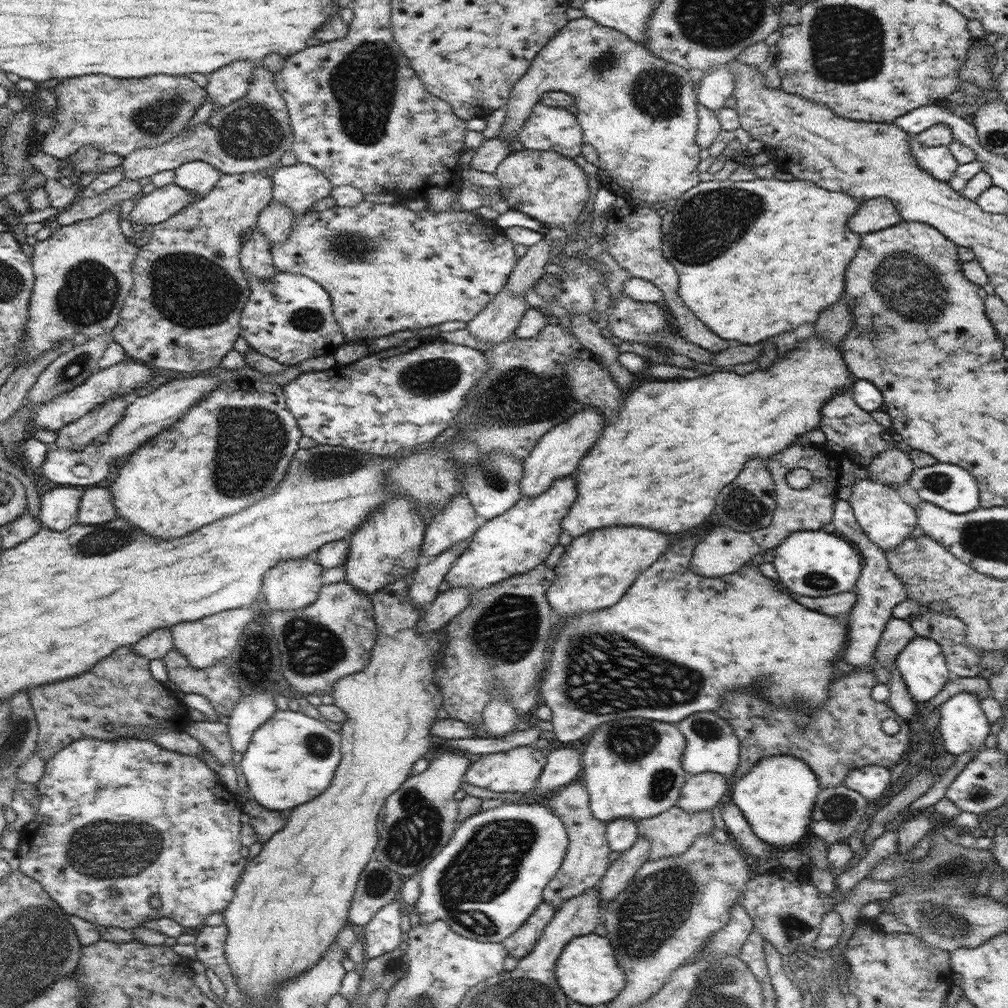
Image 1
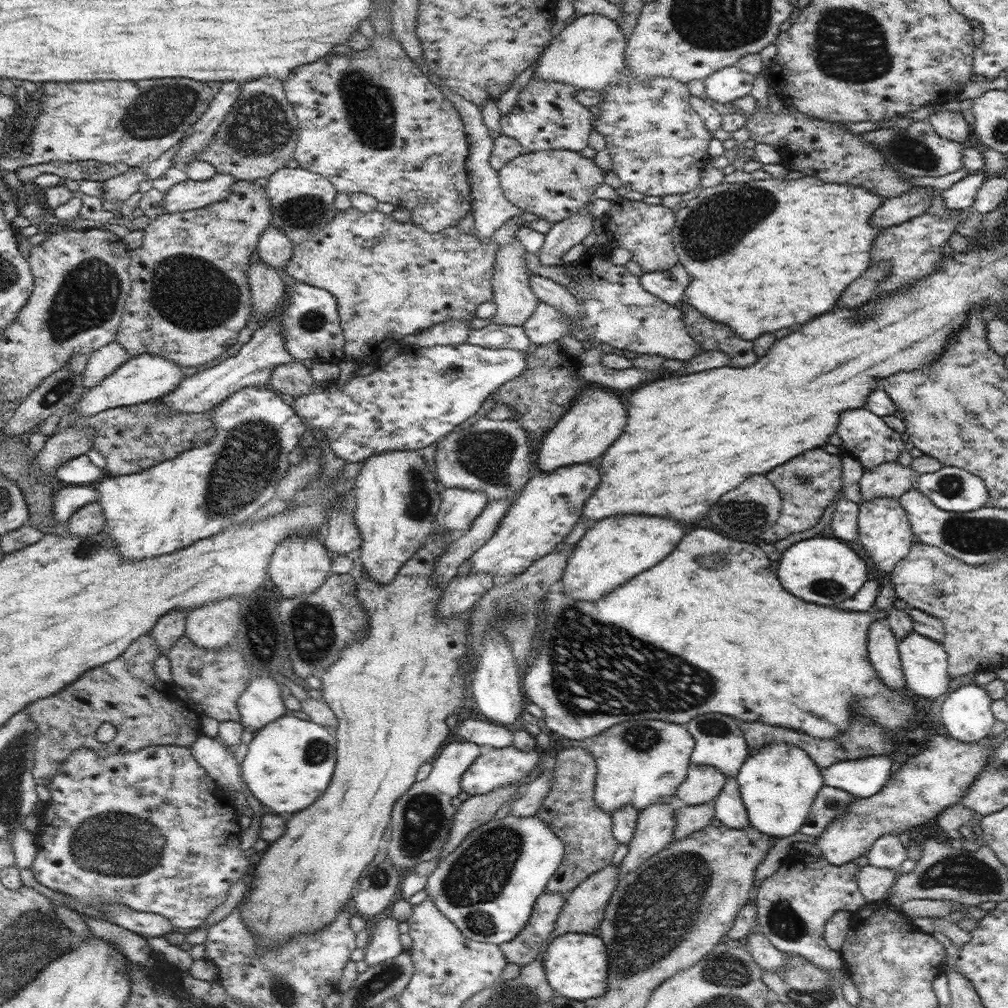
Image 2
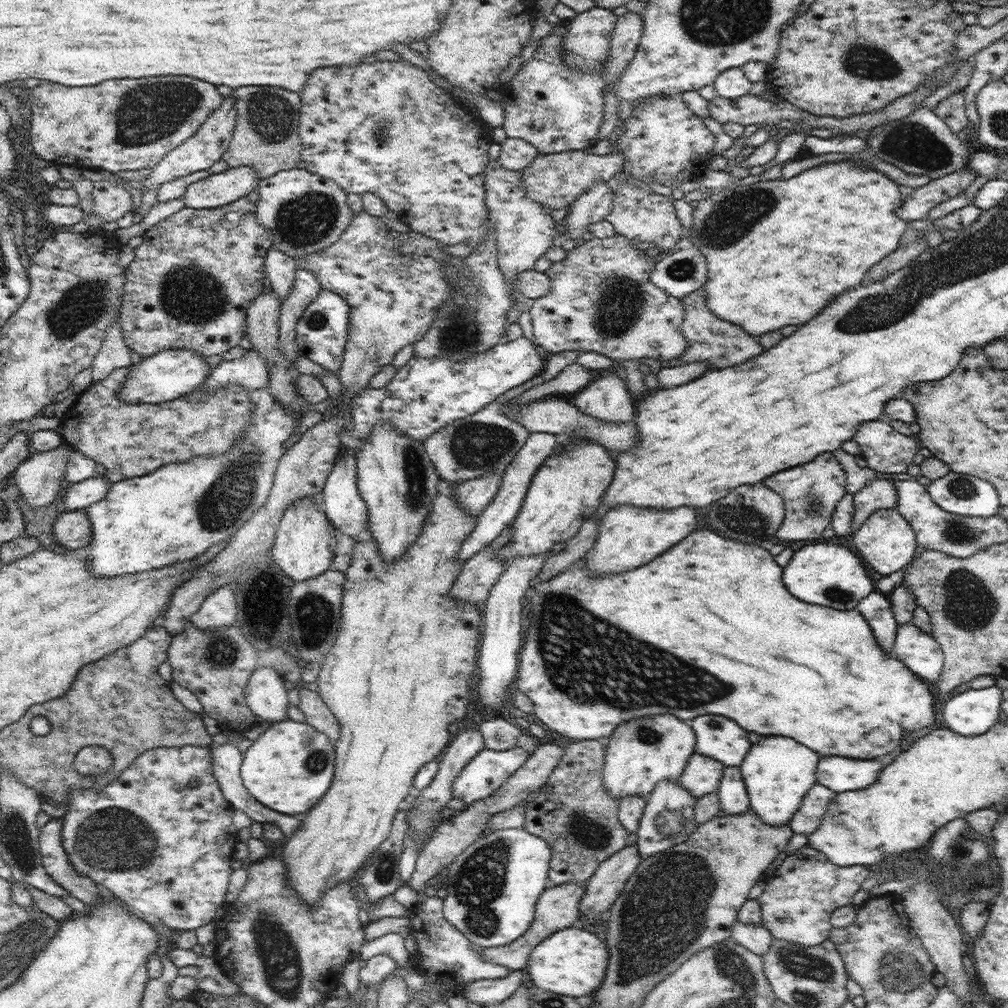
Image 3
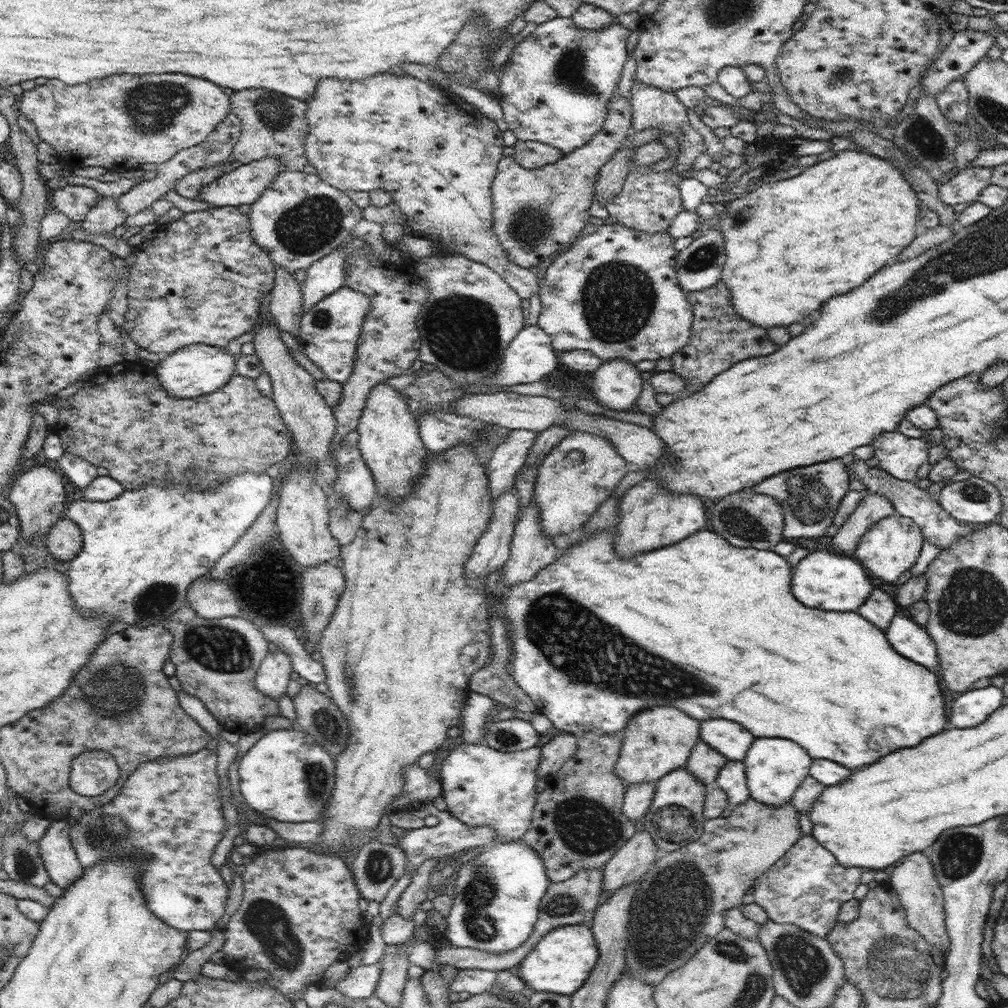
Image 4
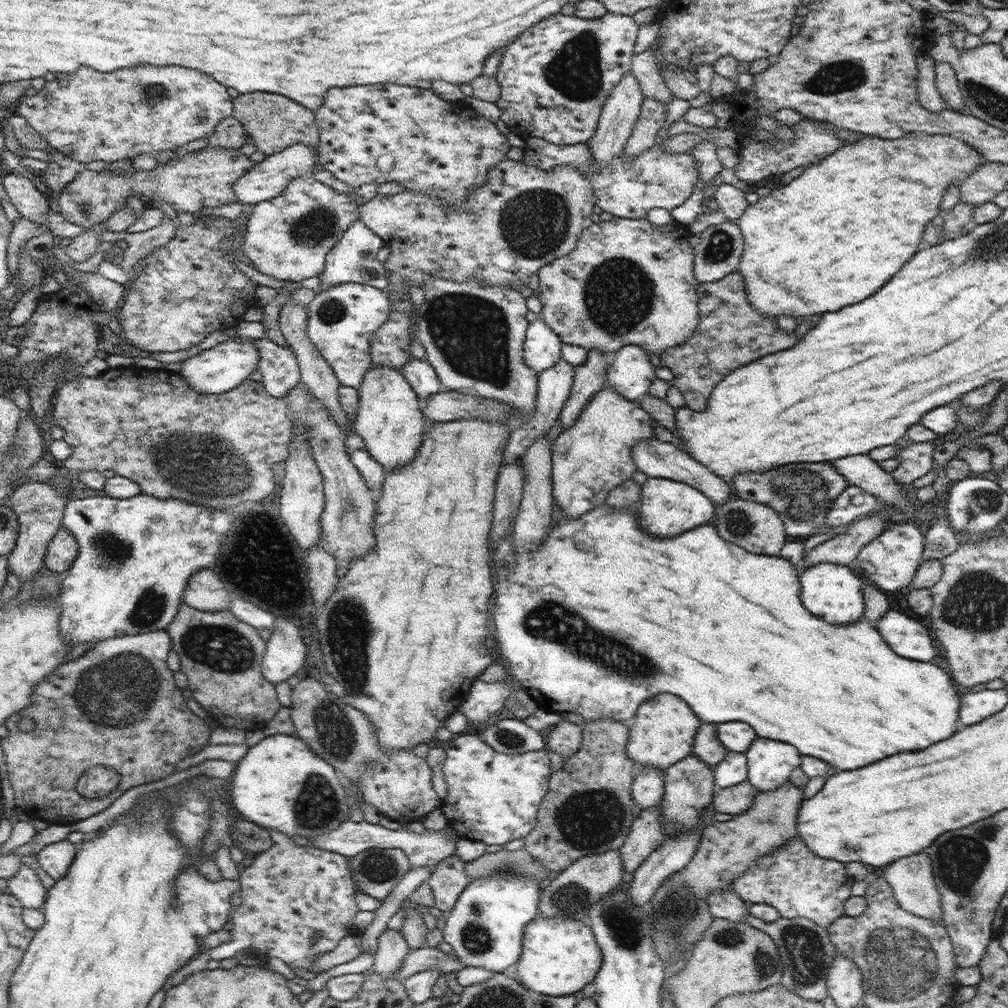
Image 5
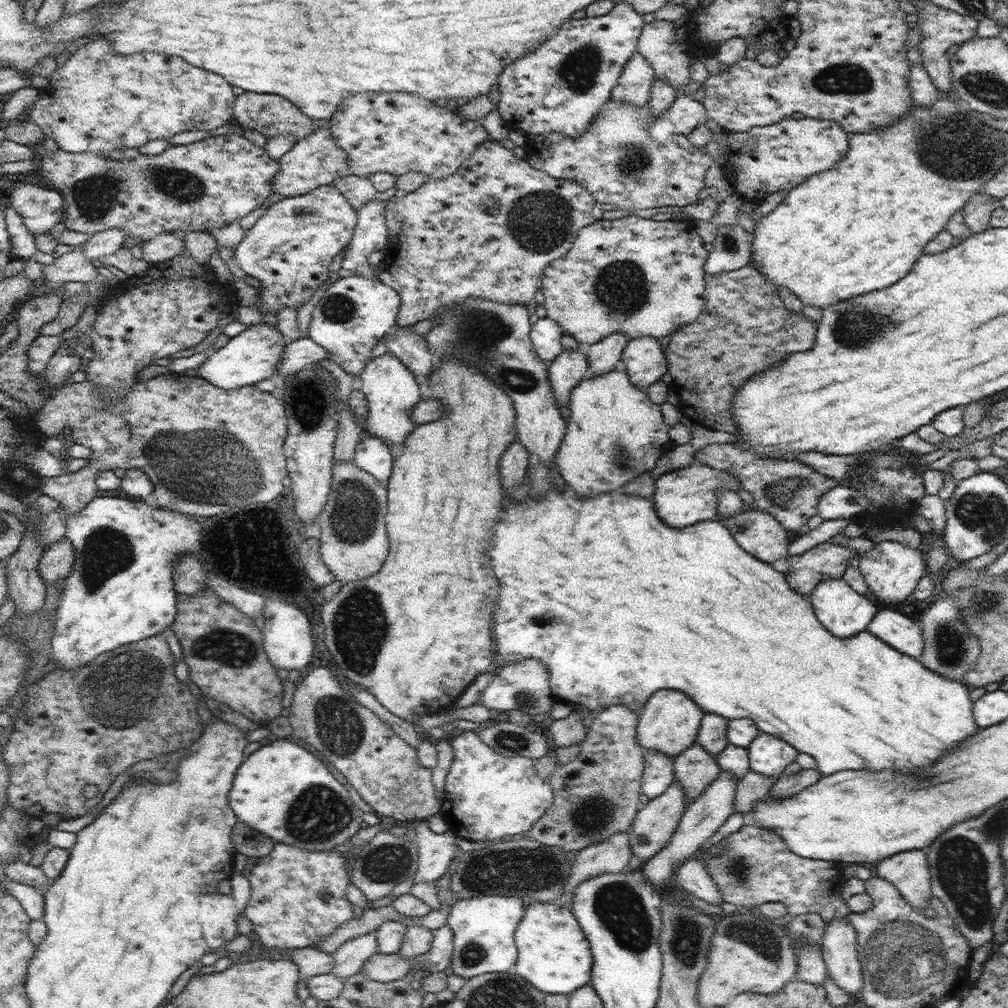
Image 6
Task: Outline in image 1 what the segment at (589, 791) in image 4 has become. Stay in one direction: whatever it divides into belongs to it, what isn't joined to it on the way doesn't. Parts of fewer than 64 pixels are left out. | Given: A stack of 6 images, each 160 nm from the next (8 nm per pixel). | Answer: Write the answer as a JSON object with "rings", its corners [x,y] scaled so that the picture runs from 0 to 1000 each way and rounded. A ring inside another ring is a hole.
{"rings":[[[576,772],[547,787],[541,792],[541,796],[550,808],[556,811],[564,831],[562,849],[550,871],[539,883],[539,894],[553,902],[564,891],[575,889],[579,884],[593,878],[607,856],[603,852],[606,841],[602,836],[602,817],[587,810],[583,783],[580,778],[577,778]]]}

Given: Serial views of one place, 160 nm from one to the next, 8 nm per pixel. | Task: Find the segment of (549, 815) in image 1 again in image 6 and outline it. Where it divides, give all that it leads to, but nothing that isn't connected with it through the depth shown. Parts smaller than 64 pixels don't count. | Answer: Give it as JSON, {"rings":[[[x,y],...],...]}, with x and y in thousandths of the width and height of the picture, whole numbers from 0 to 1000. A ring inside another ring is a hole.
{"rings":[[[473,889],[451,894],[442,917],[450,924],[449,964],[465,971],[475,966],[506,962],[513,950],[511,923],[522,899],[515,889]]]}

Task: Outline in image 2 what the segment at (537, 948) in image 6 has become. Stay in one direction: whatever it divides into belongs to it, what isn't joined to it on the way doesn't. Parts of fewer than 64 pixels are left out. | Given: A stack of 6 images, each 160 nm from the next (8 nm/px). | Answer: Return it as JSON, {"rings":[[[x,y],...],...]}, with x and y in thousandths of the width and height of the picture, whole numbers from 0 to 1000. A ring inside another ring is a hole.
{"rings":[[[564,925],[545,934],[540,945],[540,964],[551,986],[580,993],[593,990],[602,981],[603,943],[598,933],[587,926]]]}

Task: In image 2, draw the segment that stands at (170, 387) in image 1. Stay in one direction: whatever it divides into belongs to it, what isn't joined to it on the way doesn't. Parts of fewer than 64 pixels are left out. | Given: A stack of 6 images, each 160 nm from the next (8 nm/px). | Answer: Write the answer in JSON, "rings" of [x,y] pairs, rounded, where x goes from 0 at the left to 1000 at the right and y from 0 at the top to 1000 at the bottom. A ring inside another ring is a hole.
{"rings":[[[274,316],[271,320],[268,319],[264,323],[255,325],[248,339],[241,341],[235,351],[214,363],[184,374],[175,387],[168,389],[165,393],[155,395],[155,398],[159,398],[170,408],[195,410],[212,406],[228,391],[236,389],[243,383],[266,384],[268,372],[273,363],[293,358],[284,345],[282,332],[278,327],[279,319]],[[80,450],[65,460],[63,460],[57,467],[55,474],[64,480],[85,481],[95,480],[101,476],[106,468],[93,461],[85,450]]]}

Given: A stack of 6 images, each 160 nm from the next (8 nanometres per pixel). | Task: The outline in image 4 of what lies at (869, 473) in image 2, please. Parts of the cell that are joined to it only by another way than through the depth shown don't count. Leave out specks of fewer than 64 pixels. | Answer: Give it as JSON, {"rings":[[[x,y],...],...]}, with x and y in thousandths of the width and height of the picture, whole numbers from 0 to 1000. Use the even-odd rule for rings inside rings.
{"rings":[[[859,487],[855,498],[825,533],[827,548],[845,552],[861,525],[868,518],[887,510],[888,504],[878,492]]]}

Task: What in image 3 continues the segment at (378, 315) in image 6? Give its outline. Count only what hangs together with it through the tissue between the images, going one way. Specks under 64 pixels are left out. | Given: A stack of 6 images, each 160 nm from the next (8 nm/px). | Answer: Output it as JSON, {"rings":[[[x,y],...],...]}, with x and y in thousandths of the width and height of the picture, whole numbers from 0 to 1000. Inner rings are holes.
{"rings":[[[319,287],[299,312],[294,323],[294,339],[298,349],[328,370],[335,371],[340,358],[342,343],[346,334],[347,309],[346,302],[336,292],[325,287]]]}

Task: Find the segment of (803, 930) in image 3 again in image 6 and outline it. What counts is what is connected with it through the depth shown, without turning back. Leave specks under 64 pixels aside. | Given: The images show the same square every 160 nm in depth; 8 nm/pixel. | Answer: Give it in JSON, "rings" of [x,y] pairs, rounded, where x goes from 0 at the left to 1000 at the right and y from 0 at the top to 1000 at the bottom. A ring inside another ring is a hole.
{"rings":[[[736,818],[734,823],[701,841],[703,846],[697,842],[691,850],[698,854],[717,895],[740,900],[776,896],[786,910],[812,906],[818,915],[844,906],[833,888],[840,874],[833,855],[794,851],[780,841],[776,831],[755,819]]]}

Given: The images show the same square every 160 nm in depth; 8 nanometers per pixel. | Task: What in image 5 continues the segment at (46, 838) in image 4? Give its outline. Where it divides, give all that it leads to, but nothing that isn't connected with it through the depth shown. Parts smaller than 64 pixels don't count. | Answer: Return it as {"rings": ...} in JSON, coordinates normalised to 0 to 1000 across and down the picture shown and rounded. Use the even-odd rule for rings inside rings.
{"rings":[[[65,832],[45,839],[36,847],[36,850],[43,863],[57,874],[63,872],[67,865],[75,849],[76,842],[76,838],[71,837]]]}

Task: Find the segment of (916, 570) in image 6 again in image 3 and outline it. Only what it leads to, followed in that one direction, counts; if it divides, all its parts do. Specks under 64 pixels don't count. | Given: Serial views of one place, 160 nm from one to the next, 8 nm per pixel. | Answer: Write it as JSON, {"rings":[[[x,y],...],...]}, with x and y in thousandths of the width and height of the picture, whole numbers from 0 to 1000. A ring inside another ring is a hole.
{"rings":[[[875,504],[866,508],[853,525],[847,528],[845,538],[851,546],[851,552],[877,572],[901,563],[901,559],[913,547],[903,519],[889,504]]]}

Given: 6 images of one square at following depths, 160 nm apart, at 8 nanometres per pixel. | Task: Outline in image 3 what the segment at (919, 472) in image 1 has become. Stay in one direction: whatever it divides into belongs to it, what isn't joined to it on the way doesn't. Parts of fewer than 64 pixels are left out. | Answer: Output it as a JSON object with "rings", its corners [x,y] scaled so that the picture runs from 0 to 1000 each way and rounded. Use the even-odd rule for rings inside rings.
{"rings":[[[942,467],[919,482],[925,496],[944,510],[986,512],[993,505],[988,483],[975,474]]]}

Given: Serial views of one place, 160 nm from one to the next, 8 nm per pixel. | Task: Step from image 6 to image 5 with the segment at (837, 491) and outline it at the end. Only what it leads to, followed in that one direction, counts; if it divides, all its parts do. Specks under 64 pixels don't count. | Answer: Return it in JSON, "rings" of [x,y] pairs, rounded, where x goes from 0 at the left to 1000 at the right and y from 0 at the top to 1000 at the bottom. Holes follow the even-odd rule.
{"rings":[[[841,481],[825,499],[818,520],[820,523],[843,520],[866,506],[876,506],[878,500],[852,482]]]}

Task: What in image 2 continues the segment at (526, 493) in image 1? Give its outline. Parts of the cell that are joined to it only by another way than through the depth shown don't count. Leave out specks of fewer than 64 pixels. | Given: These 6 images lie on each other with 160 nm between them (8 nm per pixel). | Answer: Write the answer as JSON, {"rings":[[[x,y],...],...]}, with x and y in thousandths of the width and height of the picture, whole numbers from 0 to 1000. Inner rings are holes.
{"rings":[[[593,382],[575,388],[567,403],[537,437],[538,442],[532,456],[536,467],[548,468],[556,462],[583,459],[593,454],[617,431],[621,419],[623,410],[620,394],[611,393],[609,389],[598,387]]]}

